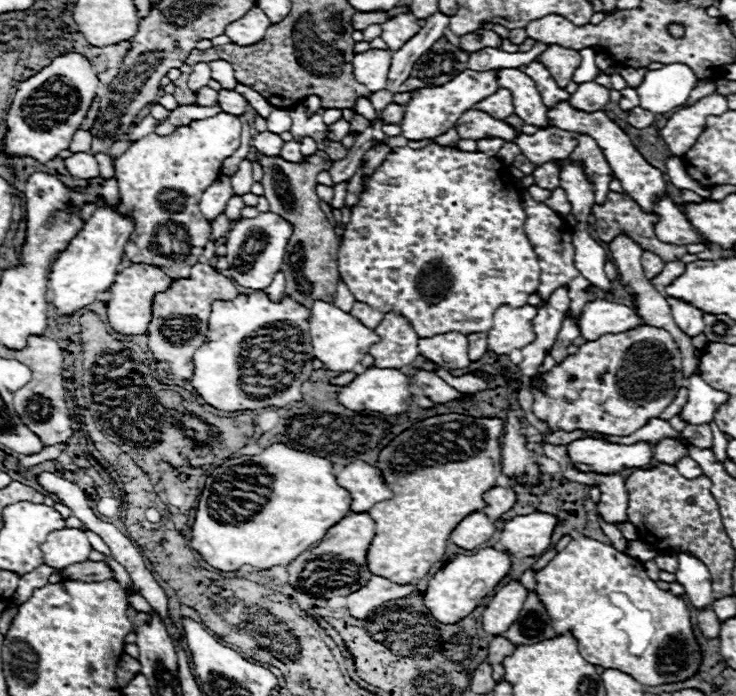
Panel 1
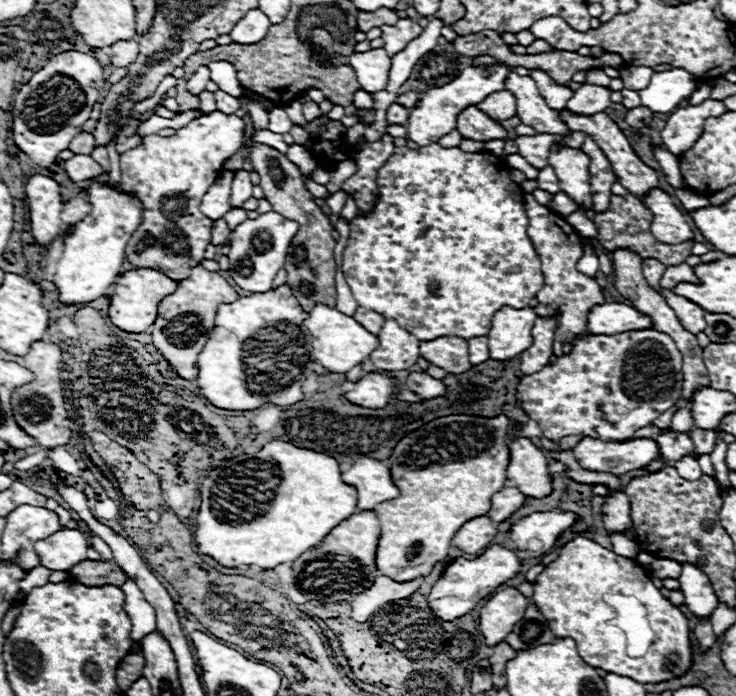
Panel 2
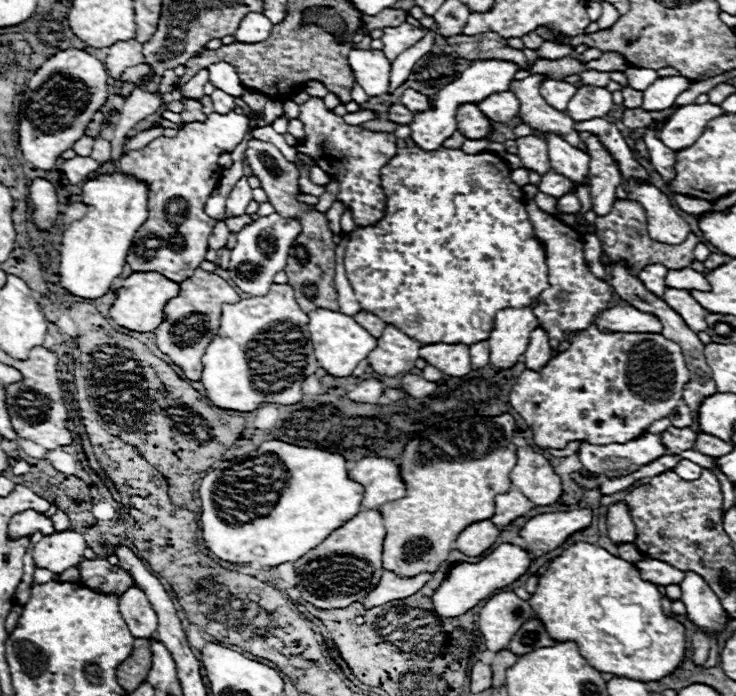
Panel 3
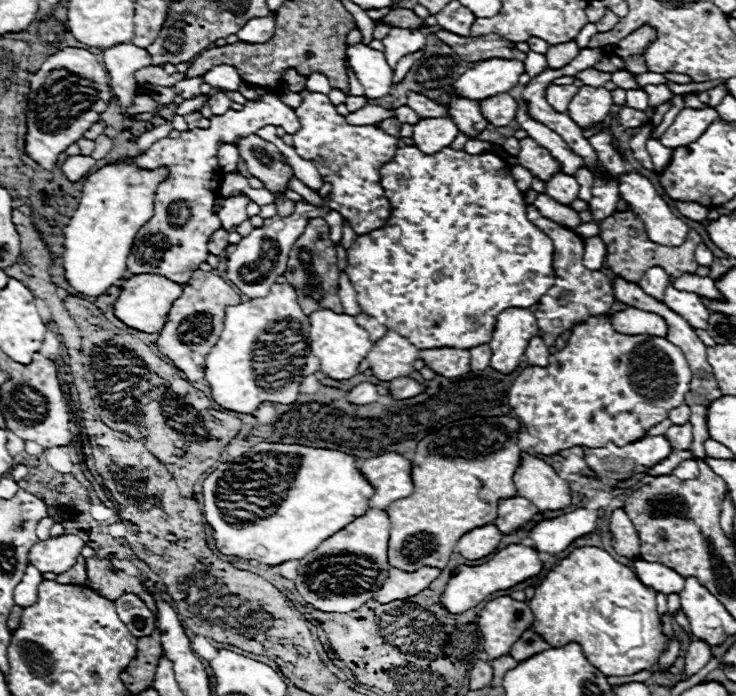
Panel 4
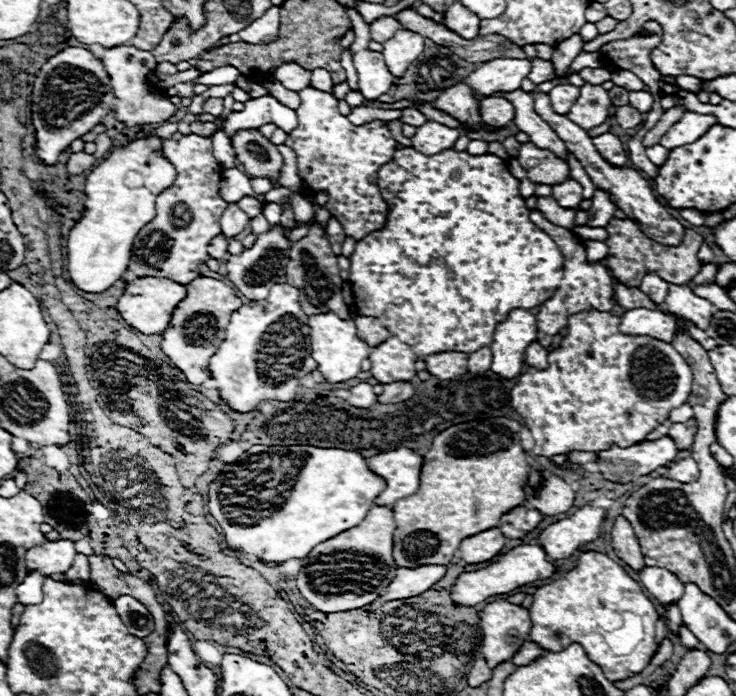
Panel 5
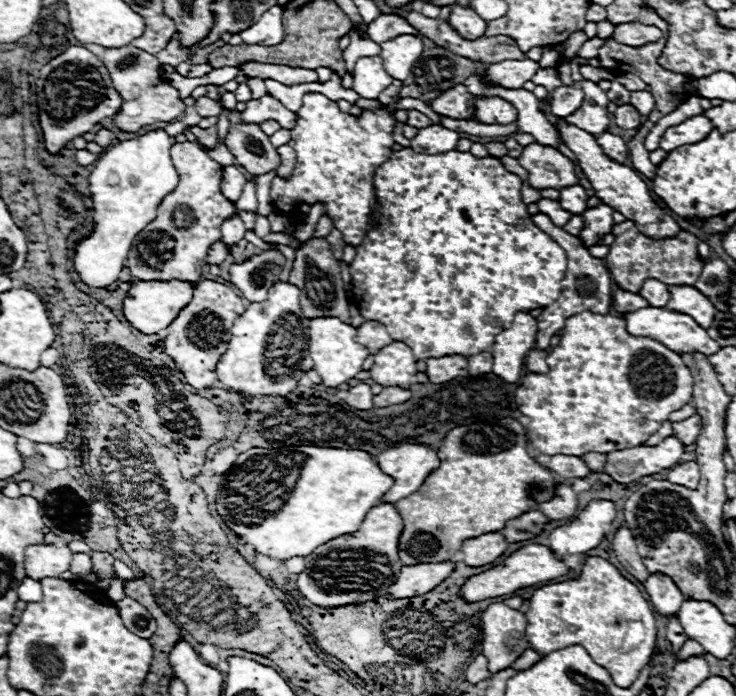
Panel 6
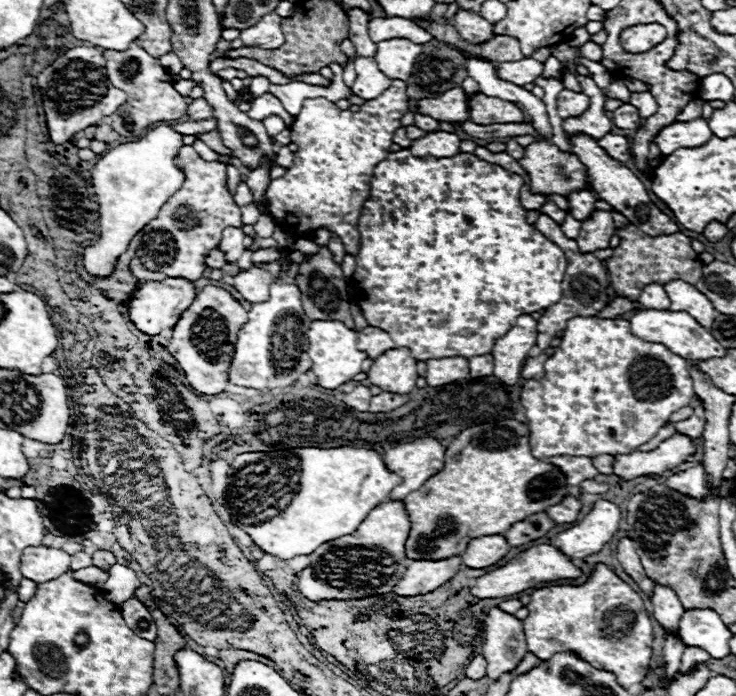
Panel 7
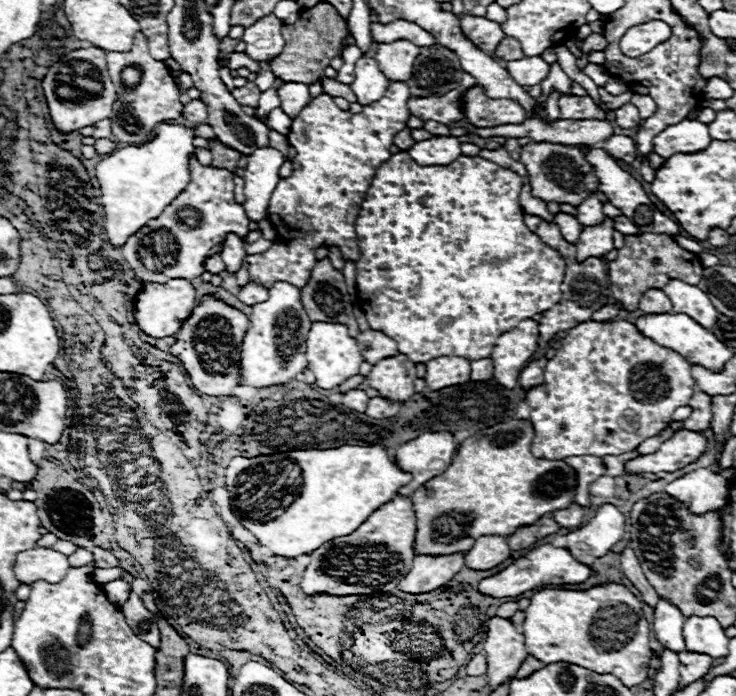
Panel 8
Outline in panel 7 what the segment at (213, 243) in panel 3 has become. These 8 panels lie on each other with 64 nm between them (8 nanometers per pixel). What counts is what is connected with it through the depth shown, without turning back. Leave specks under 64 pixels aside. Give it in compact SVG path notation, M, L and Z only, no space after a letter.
M220 248L212 250L208 256L206 256L206 266L210 268L222 268L226 264L226 258L224 258L224 252Z

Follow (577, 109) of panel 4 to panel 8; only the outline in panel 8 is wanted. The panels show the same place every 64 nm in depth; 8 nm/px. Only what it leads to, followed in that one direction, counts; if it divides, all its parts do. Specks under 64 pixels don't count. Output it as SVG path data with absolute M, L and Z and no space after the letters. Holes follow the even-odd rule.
M564 45L555 46L553 50L557 55L557 62L560 64L560 68L568 74L568 78L574 80L574 82L578 82L584 90L592 90L592 100L600 102L602 98L600 98L600 94L598 94L598 86L596 86L582 70L578 70L578 66L576 66L576 56L564 47ZM528 118L524 124L506 124L496 128L474 128L480 138L504 136L504 138L530 138L534 142L557 144L598 144L612 136L612 124L608 120L558 120L554 124L542 124L538 118Z

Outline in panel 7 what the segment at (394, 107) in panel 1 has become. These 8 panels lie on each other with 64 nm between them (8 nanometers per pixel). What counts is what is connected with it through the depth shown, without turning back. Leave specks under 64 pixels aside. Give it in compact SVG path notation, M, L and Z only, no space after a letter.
M414 114L414 126L420 128L420 130L438 130L438 122L430 116L424 116L424 114Z

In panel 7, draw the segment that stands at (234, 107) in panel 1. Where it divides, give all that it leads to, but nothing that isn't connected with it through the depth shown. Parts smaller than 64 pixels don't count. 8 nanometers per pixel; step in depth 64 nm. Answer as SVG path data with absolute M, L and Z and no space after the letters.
M196 98L190 106L188 106L188 114L194 118L194 120L208 120L214 116L214 110L212 106L204 100L204 98Z

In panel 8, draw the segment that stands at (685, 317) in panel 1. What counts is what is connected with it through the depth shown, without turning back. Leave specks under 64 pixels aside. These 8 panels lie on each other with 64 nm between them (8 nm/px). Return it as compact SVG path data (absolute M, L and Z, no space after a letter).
M670 280L664 286L664 294L672 300L674 312L684 312L692 316L692 320L704 324L704 328L712 328L712 324L716 324L720 316L710 298L698 286L684 284L682 280Z

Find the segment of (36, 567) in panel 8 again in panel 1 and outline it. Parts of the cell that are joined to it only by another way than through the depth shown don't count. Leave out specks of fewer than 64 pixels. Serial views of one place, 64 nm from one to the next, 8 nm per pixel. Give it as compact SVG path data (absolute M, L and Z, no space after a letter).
M62 528L50 532L46 542L40 546L40 550L44 554L44 564L52 566L54 570L62 570L68 564L88 560L92 546L82 530Z

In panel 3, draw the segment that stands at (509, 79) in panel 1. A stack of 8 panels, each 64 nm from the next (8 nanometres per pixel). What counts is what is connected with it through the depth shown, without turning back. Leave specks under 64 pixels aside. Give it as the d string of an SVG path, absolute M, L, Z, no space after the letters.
M532 74L524 80L516 80L516 78L512 80L508 90L516 92L516 98L520 100L518 116L530 128L534 128L538 132L552 132L552 134L568 140L568 144L586 152L584 142L580 142L578 132L572 126L574 124L572 118L554 110L552 106L548 106L546 100L540 96L540 92L538 92L540 80L542 80L540 74Z

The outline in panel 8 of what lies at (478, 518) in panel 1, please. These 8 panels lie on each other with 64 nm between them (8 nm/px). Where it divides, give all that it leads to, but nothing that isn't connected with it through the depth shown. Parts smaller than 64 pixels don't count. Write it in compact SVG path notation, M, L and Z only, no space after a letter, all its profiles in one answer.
M480 536L466 552L464 562L474 570L490 570L510 556L510 546L502 536Z

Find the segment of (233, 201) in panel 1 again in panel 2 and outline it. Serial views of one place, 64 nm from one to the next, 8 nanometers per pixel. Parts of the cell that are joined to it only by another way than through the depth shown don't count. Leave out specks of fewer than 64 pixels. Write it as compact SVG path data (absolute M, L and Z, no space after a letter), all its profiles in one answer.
M232 208L224 214L224 220L228 220L228 226L230 228L236 228L240 222L244 222L246 218L246 210L244 208Z

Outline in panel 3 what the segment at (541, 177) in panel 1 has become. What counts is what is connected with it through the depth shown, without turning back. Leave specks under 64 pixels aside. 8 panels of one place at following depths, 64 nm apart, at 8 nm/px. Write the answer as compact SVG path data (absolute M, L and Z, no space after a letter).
M548 170L548 172L542 176L540 184L538 184L538 190L540 190L540 192L550 194L550 196L554 196L554 198L560 198L560 196L568 194L570 188L572 188L570 180L566 180L564 176L556 174L554 170Z

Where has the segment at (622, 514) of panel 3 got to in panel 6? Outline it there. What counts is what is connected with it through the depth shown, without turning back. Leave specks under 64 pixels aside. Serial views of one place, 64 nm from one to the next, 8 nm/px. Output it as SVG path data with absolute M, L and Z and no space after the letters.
M622 524L622 526L616 530L612 544L614 544L616 558L622 562L622 566L624 566L632 576L636 576L640 582L644 582L646 576L648 576L648 570L646 570L646 566L644 566L644 562L642 562L642 558L640 558L640 554L638 554L636 540L634 540L630 528Z

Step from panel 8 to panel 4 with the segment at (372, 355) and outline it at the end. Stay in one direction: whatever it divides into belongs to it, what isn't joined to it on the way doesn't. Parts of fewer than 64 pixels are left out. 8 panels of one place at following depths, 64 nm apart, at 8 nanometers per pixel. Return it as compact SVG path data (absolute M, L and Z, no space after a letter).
M358 314L354 318L356 318L356 324L360 324L372 336L372 340L380 340L380 336L384 336L386 326L382 326L376 318L372 318L368 314Z

